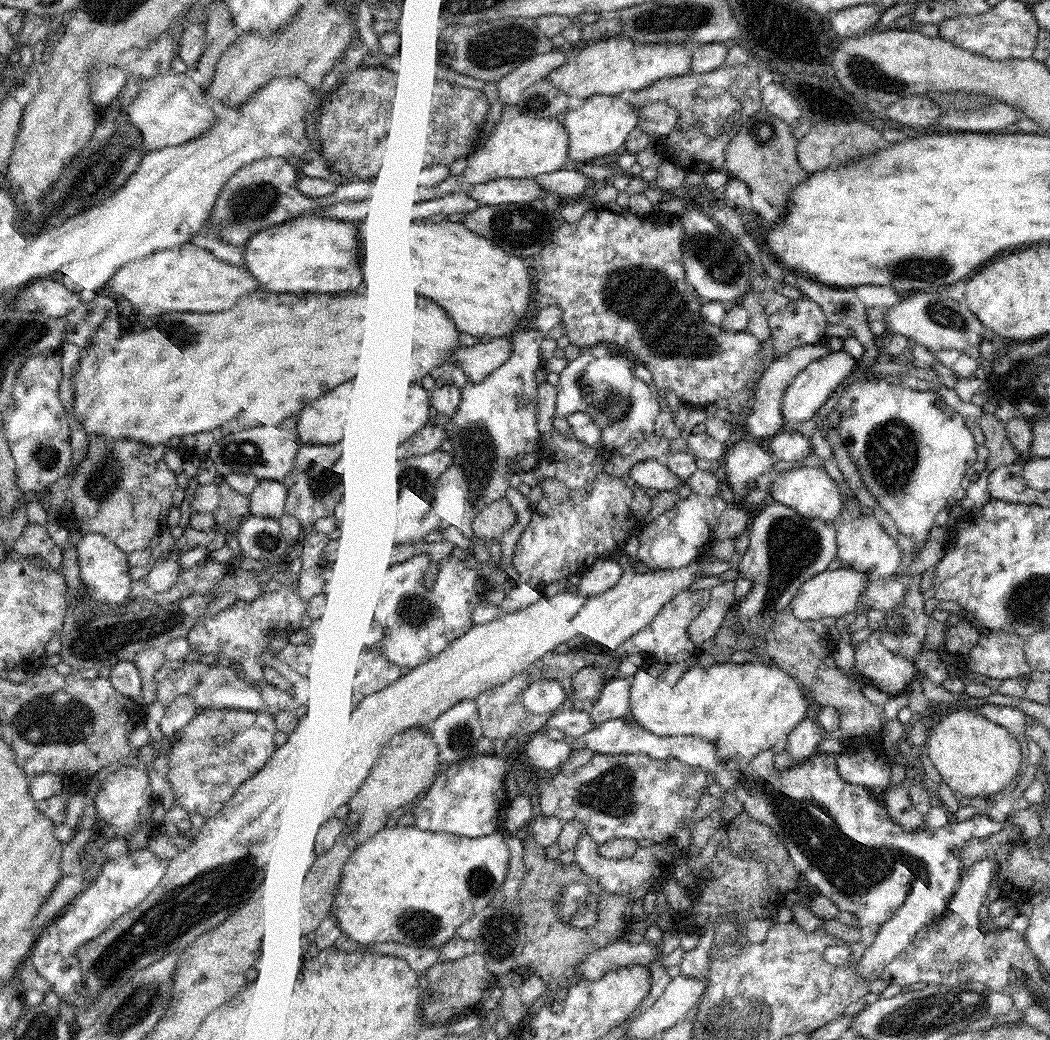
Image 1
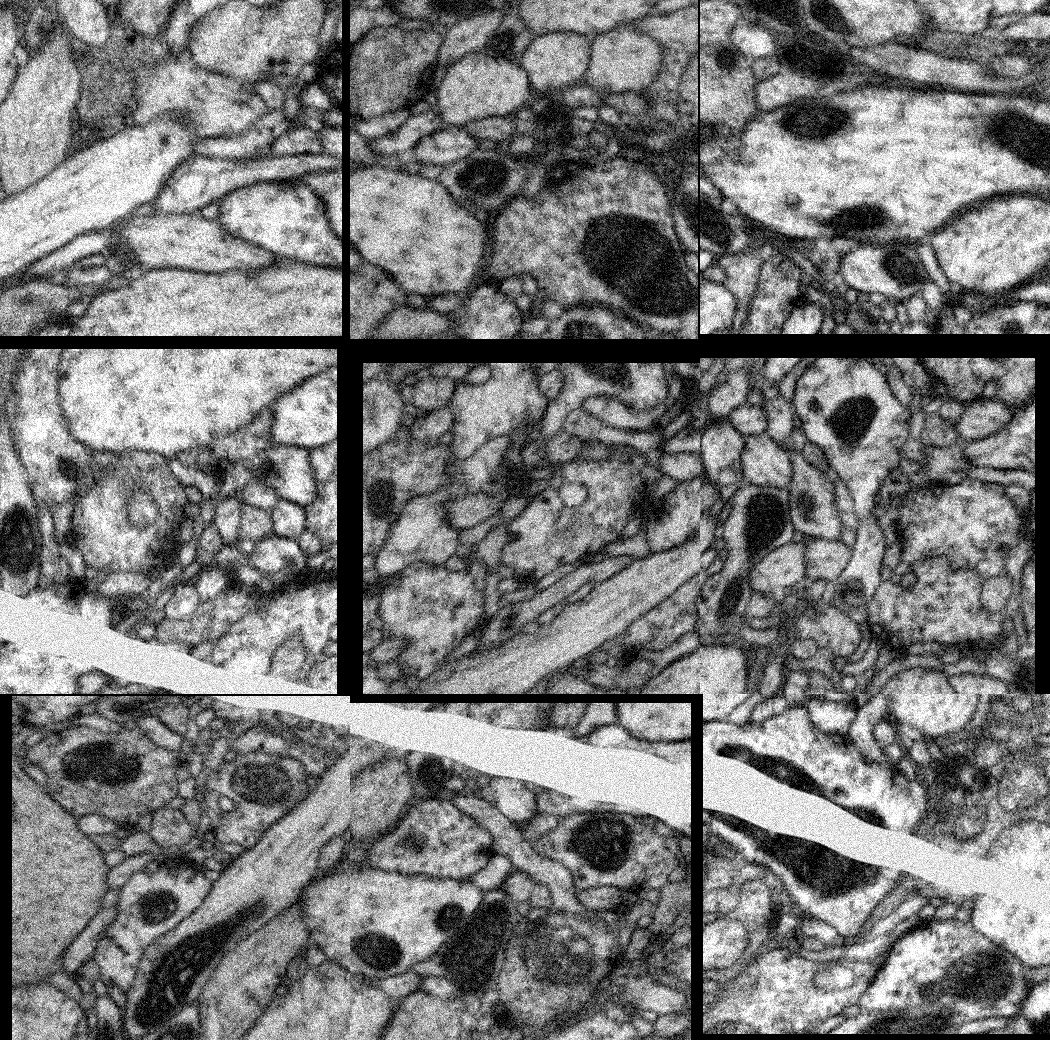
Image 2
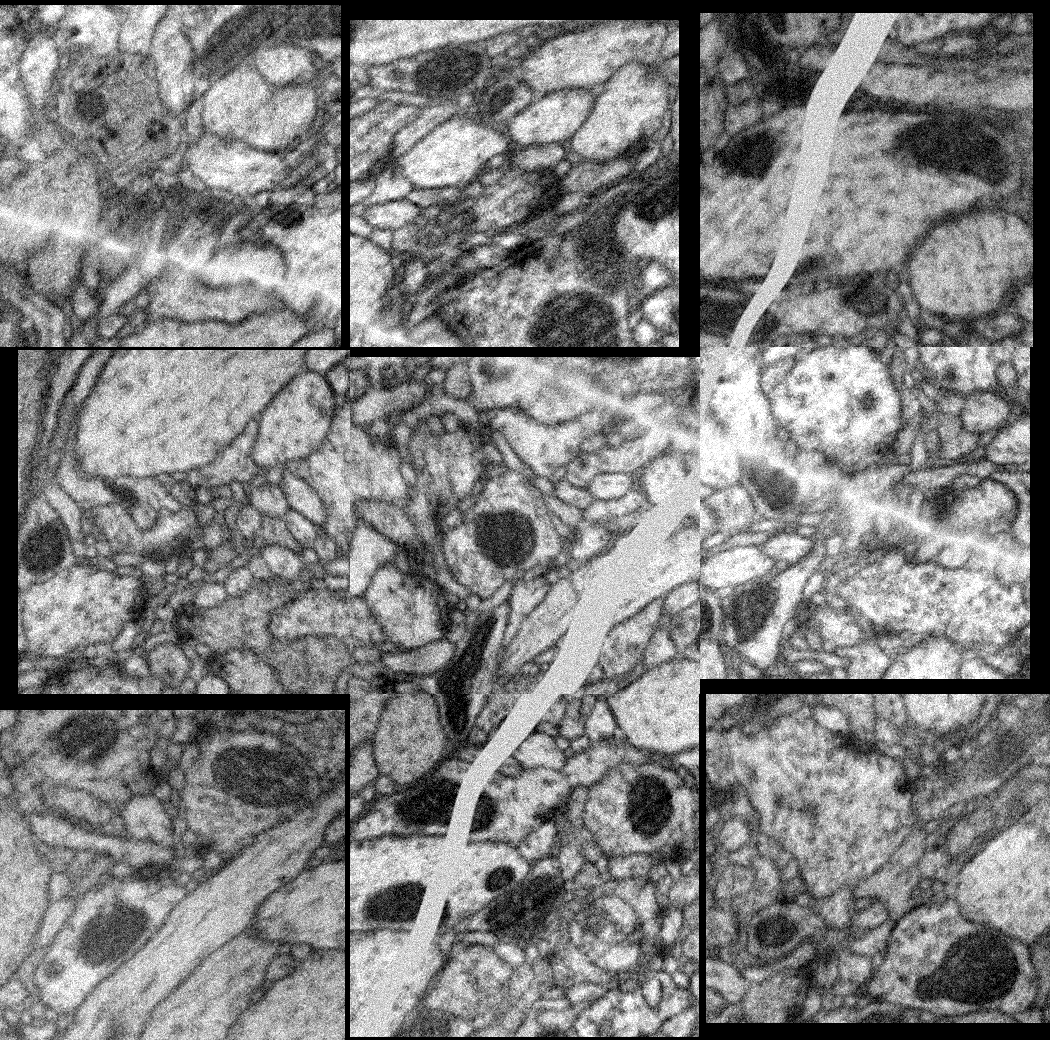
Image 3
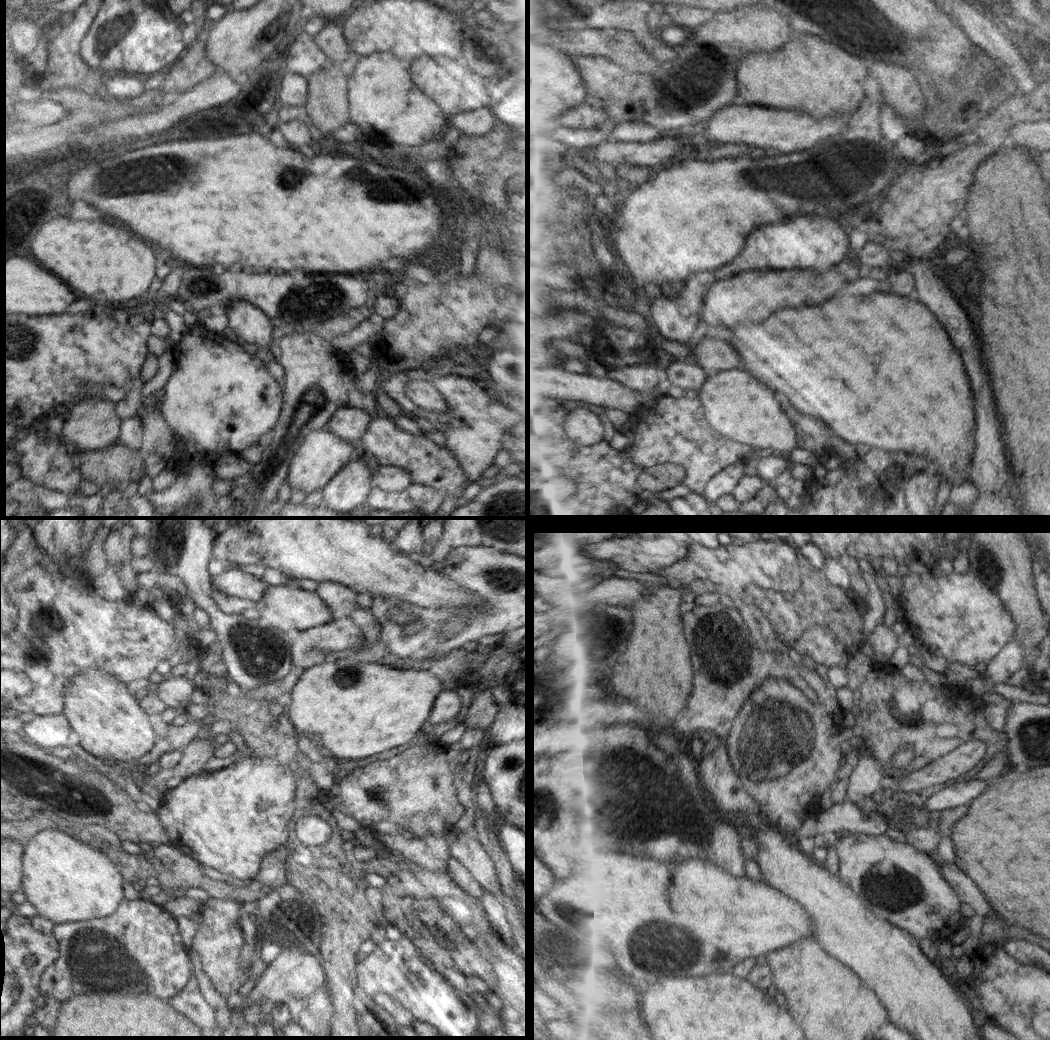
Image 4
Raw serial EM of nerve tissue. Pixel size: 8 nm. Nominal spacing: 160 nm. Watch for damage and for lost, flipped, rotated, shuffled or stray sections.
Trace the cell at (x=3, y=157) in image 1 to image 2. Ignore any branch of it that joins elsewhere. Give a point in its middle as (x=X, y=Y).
(x=0, y=68)

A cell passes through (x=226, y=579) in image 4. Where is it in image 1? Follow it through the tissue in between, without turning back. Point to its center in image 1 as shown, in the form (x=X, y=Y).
(x=883, y=595)

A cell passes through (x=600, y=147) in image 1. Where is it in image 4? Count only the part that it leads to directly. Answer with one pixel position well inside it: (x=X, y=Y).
(x=457, y=89)

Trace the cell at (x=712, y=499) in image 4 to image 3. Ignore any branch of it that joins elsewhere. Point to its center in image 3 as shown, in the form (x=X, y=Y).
(x=298, y=495)

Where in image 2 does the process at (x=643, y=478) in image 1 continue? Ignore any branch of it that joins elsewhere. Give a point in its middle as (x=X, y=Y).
(x=682, y=467)

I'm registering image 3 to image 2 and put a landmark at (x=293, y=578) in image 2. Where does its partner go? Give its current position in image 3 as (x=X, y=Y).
(x=316, y=592)

